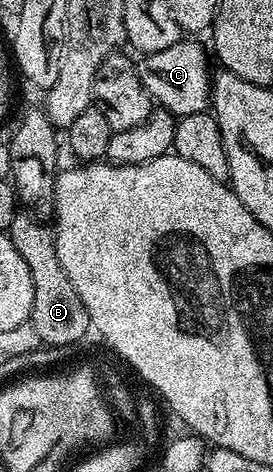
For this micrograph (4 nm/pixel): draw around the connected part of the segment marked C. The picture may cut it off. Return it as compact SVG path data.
M181 41L170 45L170 49L139 56L136 72L153 104L177 117L209 110L212 102L213 72L208 71L210 55L207 50L205 51L196 43Z

